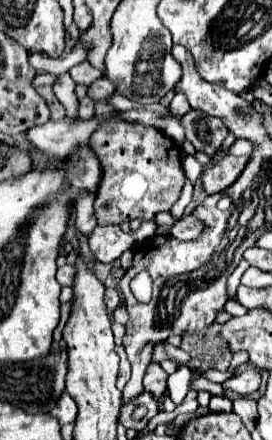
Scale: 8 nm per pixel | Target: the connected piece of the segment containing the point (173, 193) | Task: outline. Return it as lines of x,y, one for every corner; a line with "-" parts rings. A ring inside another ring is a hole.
111,121
111,125
103,125
103,129
93,133
89,145
103,165
103,179
95,197
97,225
121,225
133,219
153,221
157,213
171,211
181,195
185,171
179,147
169,137
143,125

